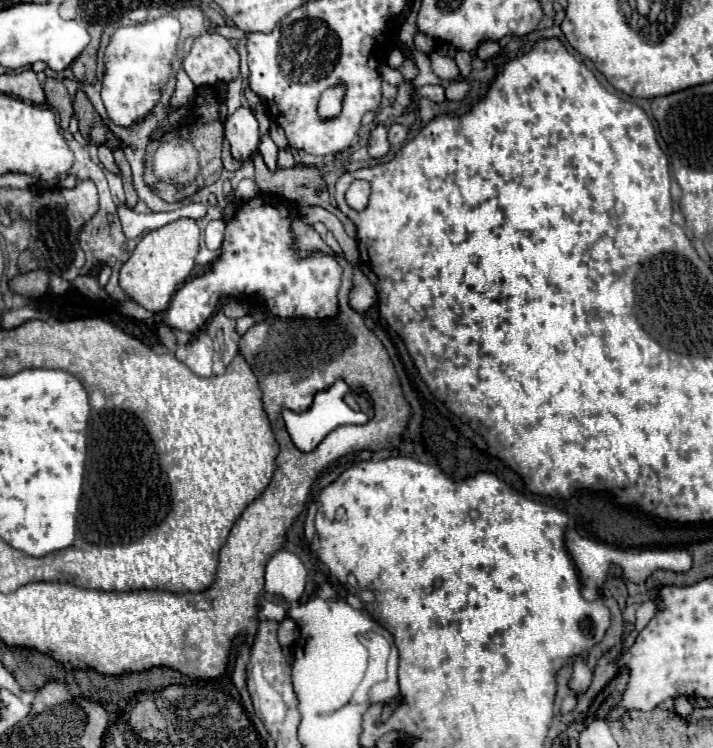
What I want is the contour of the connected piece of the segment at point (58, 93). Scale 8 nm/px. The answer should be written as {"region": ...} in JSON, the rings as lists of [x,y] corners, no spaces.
{"region":[[[46,78],[44,92],[46,92],[46,104],[50,108],[58,110],[60,126],[64,130],[68,130],[68,122],[74,116],[74,108],[72,108],[72,98],[70,98],[66,86],[60,80],[56,80],[56,78]]]}

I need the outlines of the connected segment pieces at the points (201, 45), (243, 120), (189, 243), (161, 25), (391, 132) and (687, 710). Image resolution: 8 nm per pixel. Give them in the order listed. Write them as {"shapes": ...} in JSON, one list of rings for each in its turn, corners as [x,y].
{"shapes":[[[[204,32],[184,58],[184,72],[198,88],[214,86],[218,80],[230,82],[238,76],[238,52],[224,36]]],[[[238,108],[224,122],[224,136],[232,146],[232,156],[238,162],[246,162],[258,148],[258,122],[248,108]]],[[[182,218],[144,234],[136,250],[132,252],[130,260],[120,270],[122,290],[150,312],[166,310],[178,286],[182,286],[190,276],[198,248],[200,248],[200,228],[198,222],[192,218]]],[[[170,14],[150,22],[116,28],[106,46],[102,78],[102,102],[106,106],[108,118],[116,126],[132,130],[142,120],[152,116],[154,106],[162,98],[166,82],[172,76],[172,62],[176,56],[178,38],[180,22]]],[[[392,124],[392,126],[388,128],[388,142],[390,142],[392,146],[400,146],[406,136],[408,136],[408,126]]],[[[680,696],[680,698],[676,698],[676,700],[674,700],[674,710],[676,710],[682,718],[690,716],[692,710],[694,710],[694,706],[692,706],[692,698],[688,698],[688,696]]]]}

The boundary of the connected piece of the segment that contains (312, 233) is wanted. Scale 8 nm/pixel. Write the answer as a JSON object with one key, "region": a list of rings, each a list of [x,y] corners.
{"region":[[[296,220],[296,224],[292,224],[292,230],[296,234],[296,248],[298,248],[300,254],[308,254],[308,252],[314,252],[314,250],[322,250],[322,252],[332,254],[330,246],[320,238],[320,234],[310,224]]]}

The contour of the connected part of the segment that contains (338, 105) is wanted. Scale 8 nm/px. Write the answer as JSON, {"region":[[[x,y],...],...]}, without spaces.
{"region":[[[344,84],[330,86],[326,92],[322,92],[322,96],[318,100],[318,116],[322,120],[334,120],[338,116],[338,112],[342,110],[344,96],[346,96]]]}

